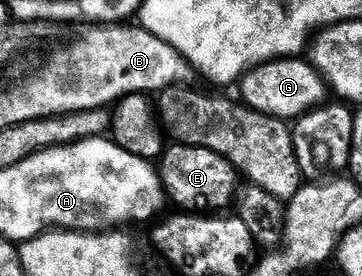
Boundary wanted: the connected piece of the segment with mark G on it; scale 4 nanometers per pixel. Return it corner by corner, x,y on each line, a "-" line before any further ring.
300,57
274,59
270,63
259,64
244,72
239,80
239,98
255,111
264,115
273,115
276,119
296,121
305,112
315,108
321,102
320,86
325,86
326,80
311,62

